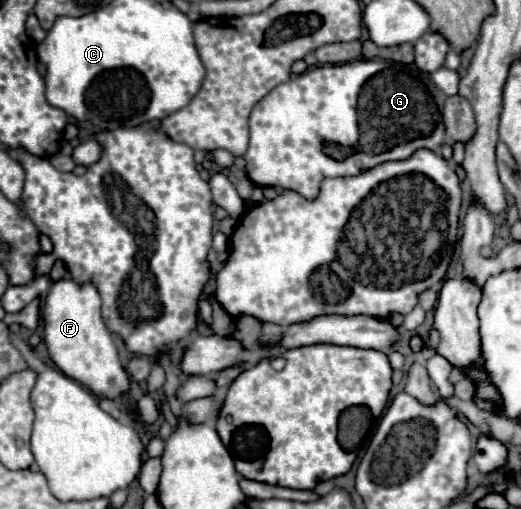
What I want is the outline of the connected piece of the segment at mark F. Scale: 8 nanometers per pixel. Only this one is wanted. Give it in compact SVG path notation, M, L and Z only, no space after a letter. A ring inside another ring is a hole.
M73 278L53 282L43 304L43 324L49 356L63 374L89 386L91 392L109 398L129 388L129 376L121 366L113 336L101 318L101 296L93 282L79 284Z

